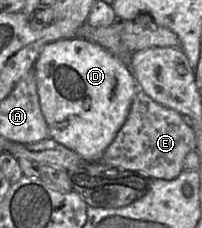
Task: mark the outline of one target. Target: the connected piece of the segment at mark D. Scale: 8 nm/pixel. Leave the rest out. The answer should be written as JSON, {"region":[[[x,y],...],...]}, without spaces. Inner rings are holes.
{"region":[[[74,37],[46,44],[34,64],[34,72],[39,103],[49,128],[49,137],[76,152],[85,162],[98,163],[124,125],[139,90],[130,67],[102,46]]]}

